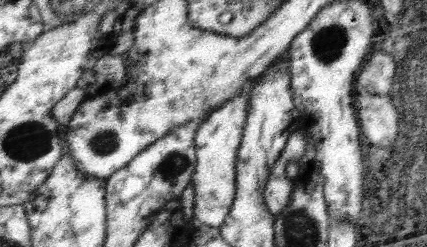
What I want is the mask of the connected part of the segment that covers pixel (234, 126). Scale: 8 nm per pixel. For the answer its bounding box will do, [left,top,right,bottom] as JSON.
[192,71,266,227]

